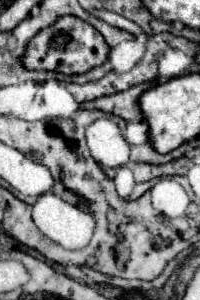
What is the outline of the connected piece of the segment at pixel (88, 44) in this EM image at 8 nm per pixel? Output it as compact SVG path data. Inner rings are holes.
M60 16L50 26L42 28L36 36L30 38L20 62L26 70L52 70L62 72L66 76L74 76L102 66L108 60L108 52L110 46L92 24L84 22L78 16Z

